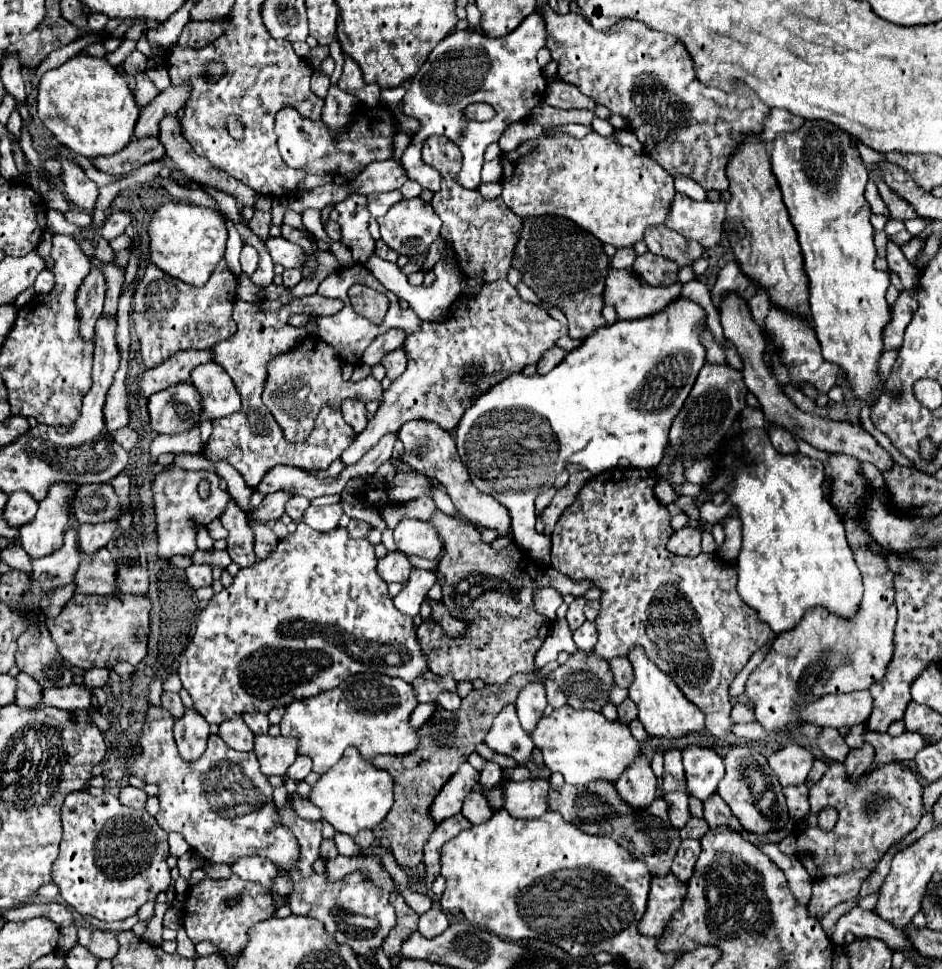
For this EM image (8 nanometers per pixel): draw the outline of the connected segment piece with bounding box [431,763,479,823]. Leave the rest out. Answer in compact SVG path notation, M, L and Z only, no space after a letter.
M463 763L459 771L445 783L441 793L435 797L431 805L431 817L439 823L445 817L459 813L465 795L469 795L477 783L479 783L479 771L473 769L469 763Z

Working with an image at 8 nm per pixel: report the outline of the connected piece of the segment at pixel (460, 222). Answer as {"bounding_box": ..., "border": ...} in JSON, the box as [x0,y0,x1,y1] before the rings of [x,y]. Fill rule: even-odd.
{"bounding_box":[423,135,523,283],"border":[[[433,135],[423,145],[423,161],[435,167],[441,173],[441,189],[433,195],[431,205],[435,213],[441,217],[441,237],[453,249],[453,255],[459,263],[459,269],[465,277],[483,277],[485,283],[493,283],[497,279],[507,277],[507,269],[511,265],[515,245],[519,241],[519,231],[523,227],[521,217],[517,217],[501,197],[485,199],[475,189],[465,189],[457,183],[457,175],[461,171],[461,149],[443,135]]]}

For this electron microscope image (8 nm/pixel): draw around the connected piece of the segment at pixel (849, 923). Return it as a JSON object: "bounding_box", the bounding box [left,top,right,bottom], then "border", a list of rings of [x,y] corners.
{"bounding_box":[833,905,911,953],"border":[[[857,905],[839,917],[833,933],[833,943],[841,945],[845,933],[853,933],[859,939],[877,937],[877,939],[883,939],[891,949],[905,949],[905,953],[911,947],[911,943],[905,941],[903,931],[893,929],[893,925],[889,925],[887,921],[881,921],[881,917],[877,917],[873,911],[865,911]]]}

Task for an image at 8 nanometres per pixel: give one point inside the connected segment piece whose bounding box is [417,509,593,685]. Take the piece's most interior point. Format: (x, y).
(494, 589)

